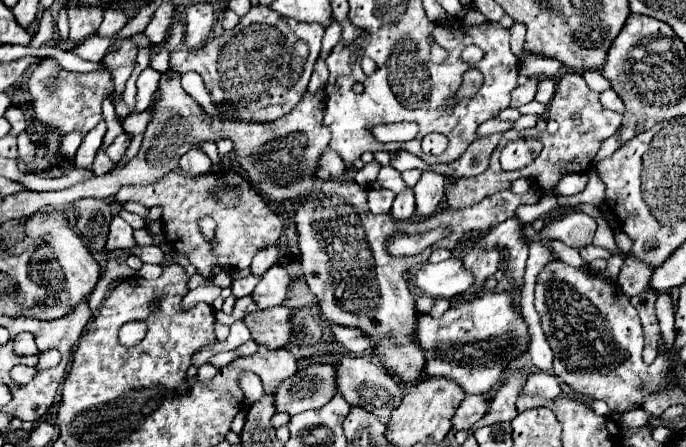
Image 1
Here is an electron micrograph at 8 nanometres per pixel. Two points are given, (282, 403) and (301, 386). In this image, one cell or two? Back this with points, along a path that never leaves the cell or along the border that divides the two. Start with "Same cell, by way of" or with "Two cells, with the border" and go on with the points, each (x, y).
Same cell, by way of (292, 394)

